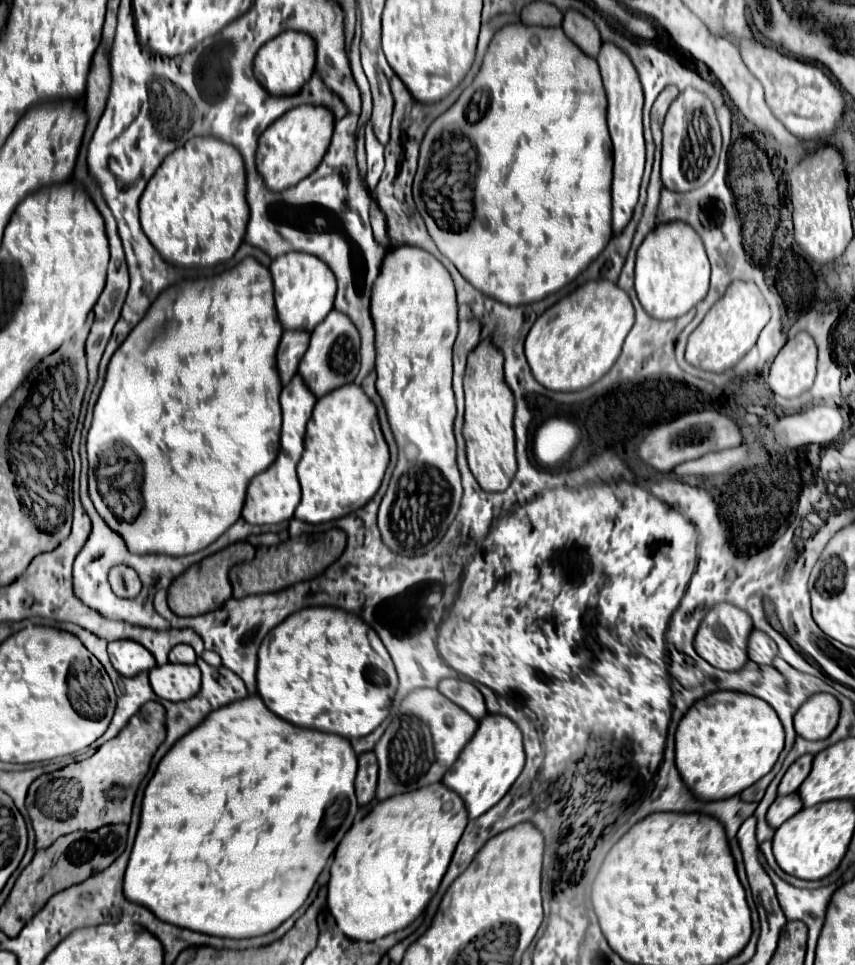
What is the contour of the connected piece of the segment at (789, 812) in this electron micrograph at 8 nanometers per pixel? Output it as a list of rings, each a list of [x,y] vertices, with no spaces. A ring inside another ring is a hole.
[[[798,793],[792,795],[784,795],[784,797],[776,797],[774,803],[770,805],[768,813],[766,813],[766,821],[776,829],[780,827],[786,819],[790,819],[792,815],[796,815],[802,809],[802,801],[798,797]]]

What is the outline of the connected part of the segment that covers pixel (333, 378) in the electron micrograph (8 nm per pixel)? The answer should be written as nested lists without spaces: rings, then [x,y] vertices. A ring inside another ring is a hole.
[[[332,309],[328,317],[312,331],[310,347],[300,361],[298,373],[304,377],[310,391],[316,397],[322,397],[346,383],[352,383],[358,375],[358,369],[360,369],[360,333],[344,313]],[[356,339],[358,339],[358,349],[356,349]]]

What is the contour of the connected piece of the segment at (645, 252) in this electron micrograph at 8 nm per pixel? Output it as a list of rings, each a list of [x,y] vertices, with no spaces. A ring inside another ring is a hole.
[[[684,221],[656,225],[638,247],[636,255],[636,293],[654,319],[676,319],[688,313],[708,293],[710,263],[702,239]]]

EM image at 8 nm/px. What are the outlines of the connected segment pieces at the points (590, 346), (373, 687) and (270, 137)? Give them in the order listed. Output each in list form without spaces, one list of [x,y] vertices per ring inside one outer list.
[[[600,279],[600,281],[588,281],[580,285],[574,293],[560,299],[556,305],[546,309],[530,329],[526,337],[526,359],[532,369],[532,375],[540,385],[552,391],[580,391],[596,383],[602,375],[610,371],[610,367],[616,363],[622,343],[628,335],[628,331],[634,325],[634,307],[626,291],[622,291],[616,283]]]
[[[306,607],[276,625],[258,649],[256,681],[262,701],[278,717],[346,739],[372,733],[388,717],[398,687],[394,663],[376,631],[336,607]]]
[[[300,105],[284,113],[260,137],[256,167],[272,191],[284,191],[308,177],[322,161],[334,131],[334,113],[326,107]]]

